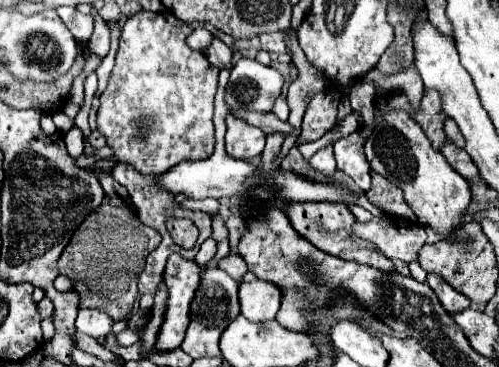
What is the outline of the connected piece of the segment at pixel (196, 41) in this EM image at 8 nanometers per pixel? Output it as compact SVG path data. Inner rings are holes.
M197 27L197 29L193 29L191 31L191 35L187 35L187 45L191 45L191 49L205 49L207 45L209 45L209 41L211 41L211 33L205 29L205 27Z

